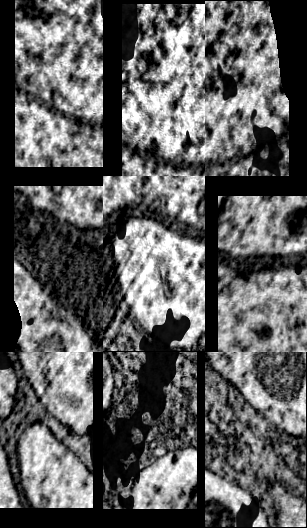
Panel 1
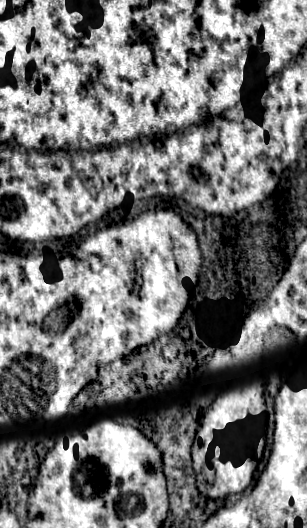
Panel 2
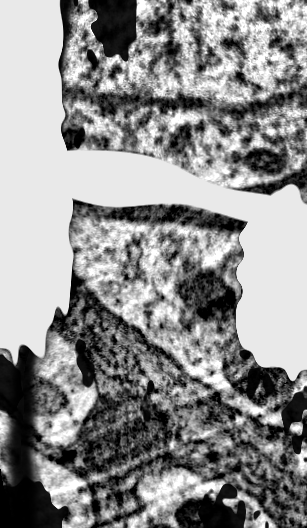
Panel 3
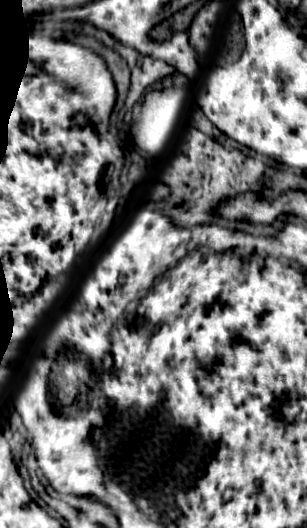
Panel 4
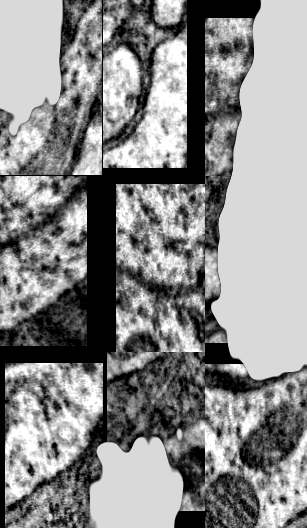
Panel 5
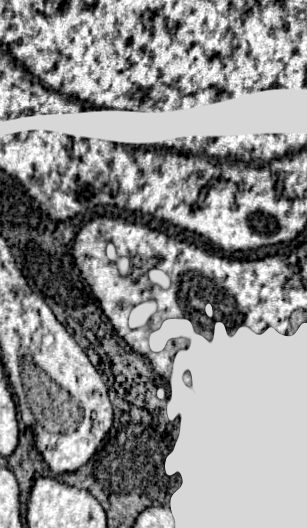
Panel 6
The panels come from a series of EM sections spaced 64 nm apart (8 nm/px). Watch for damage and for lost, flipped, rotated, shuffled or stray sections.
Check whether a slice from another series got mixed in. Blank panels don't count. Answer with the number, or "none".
4

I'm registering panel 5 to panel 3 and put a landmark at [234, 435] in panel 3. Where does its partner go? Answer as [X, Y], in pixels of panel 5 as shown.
[162, 382]

